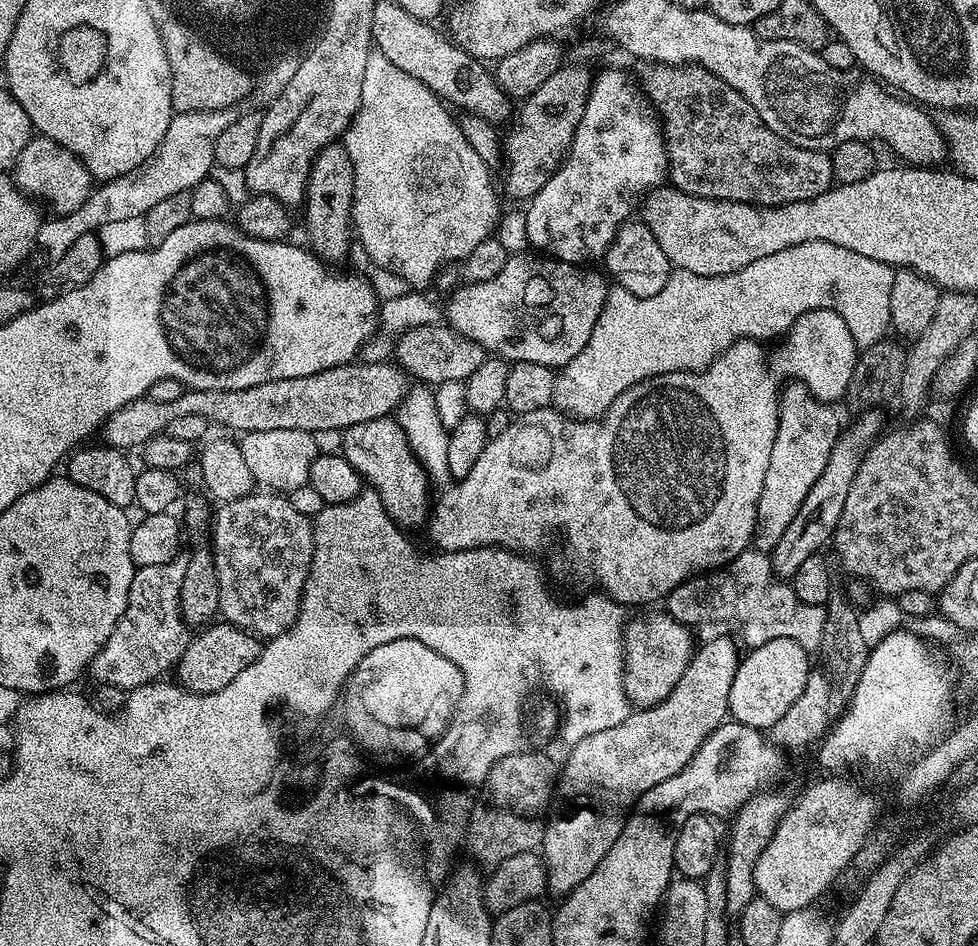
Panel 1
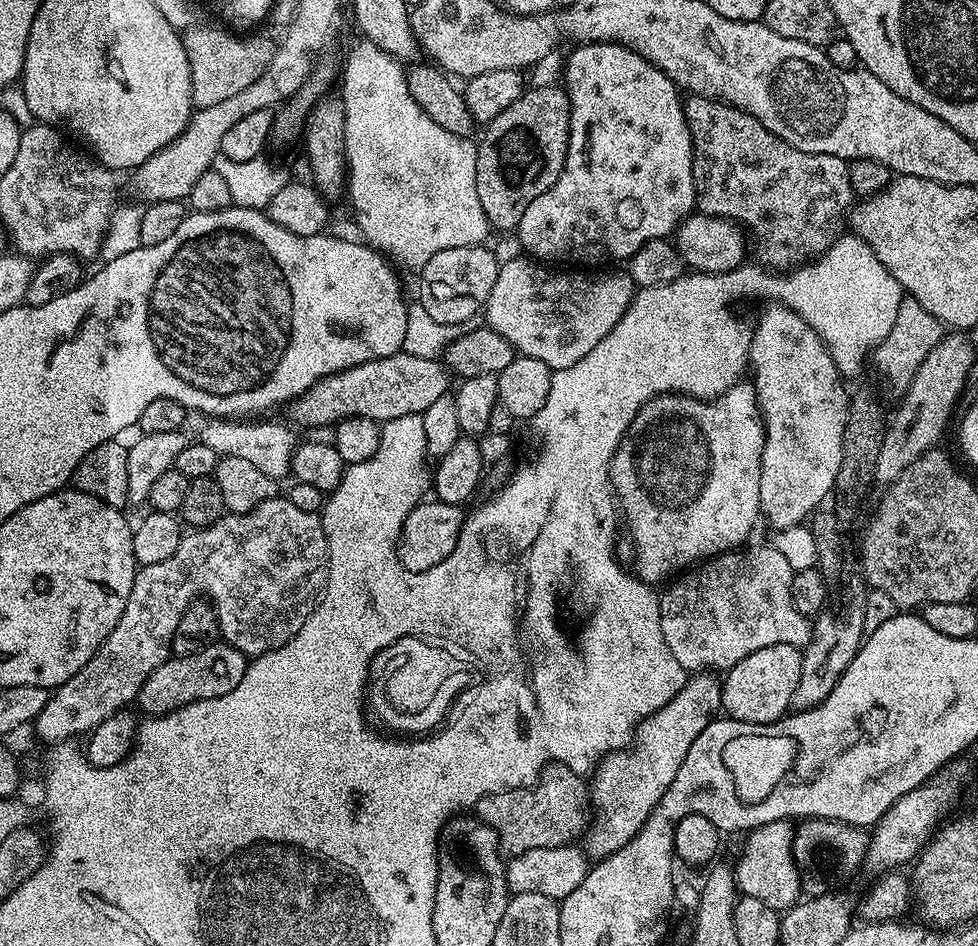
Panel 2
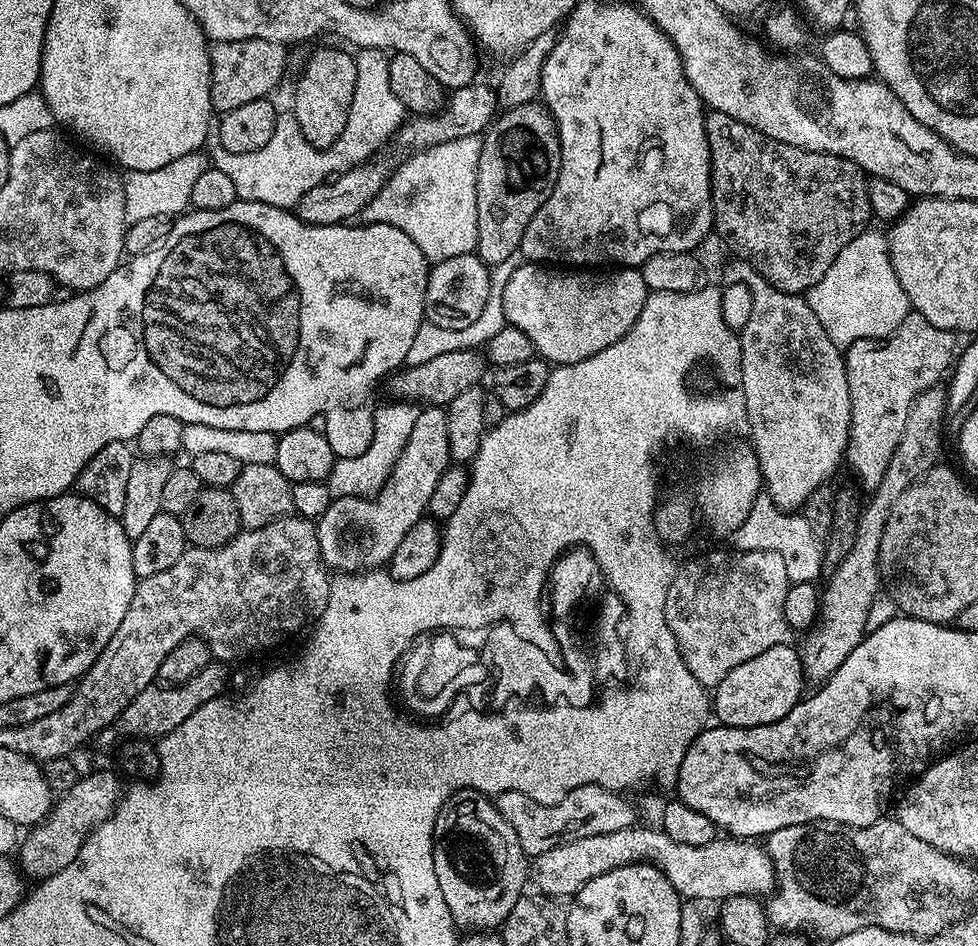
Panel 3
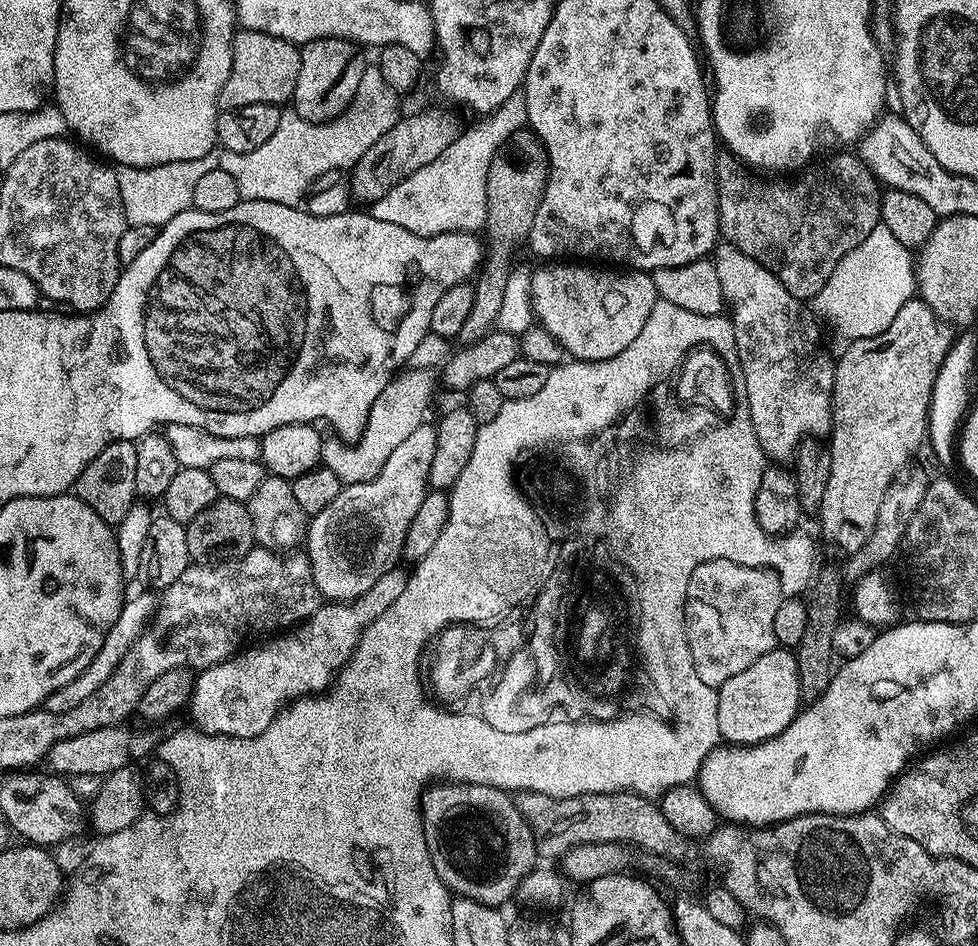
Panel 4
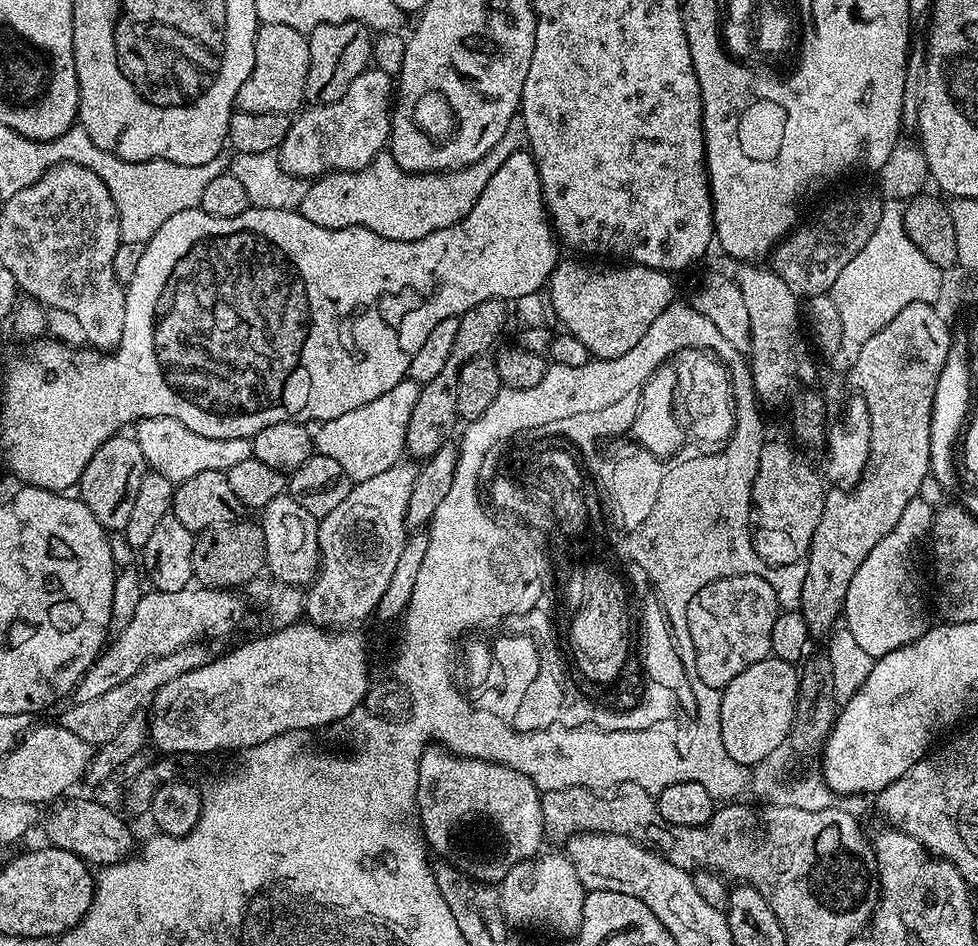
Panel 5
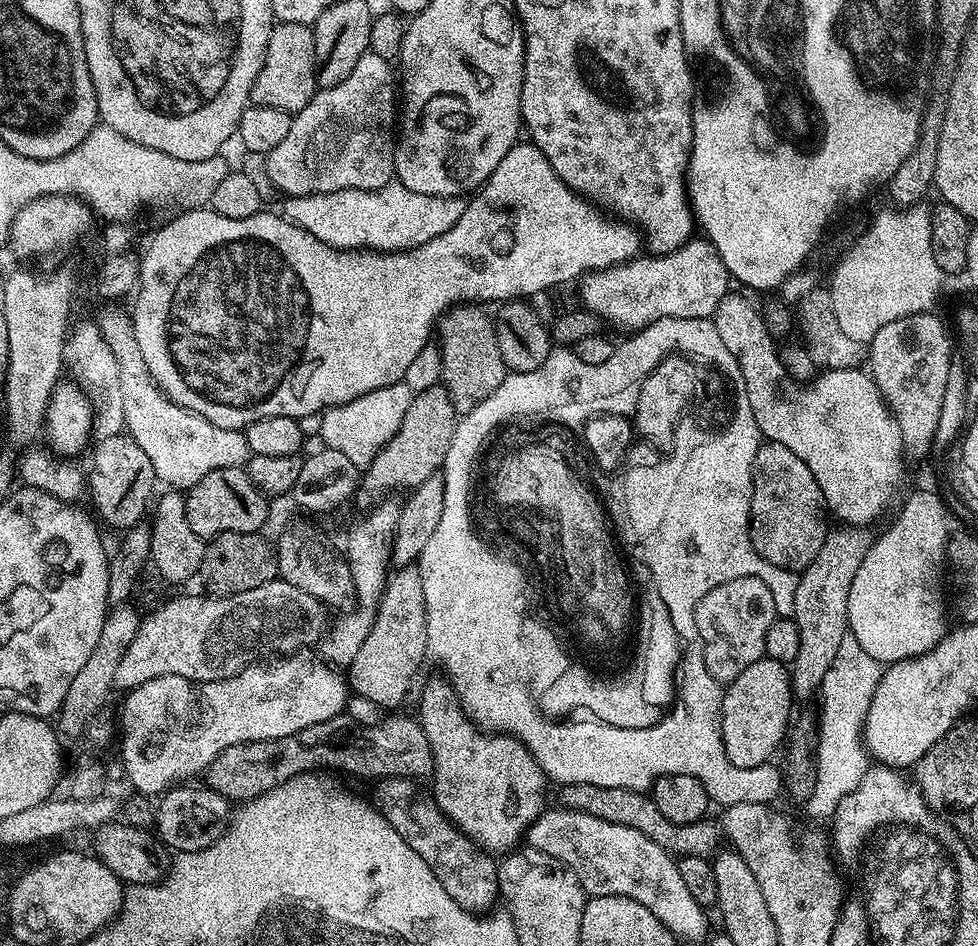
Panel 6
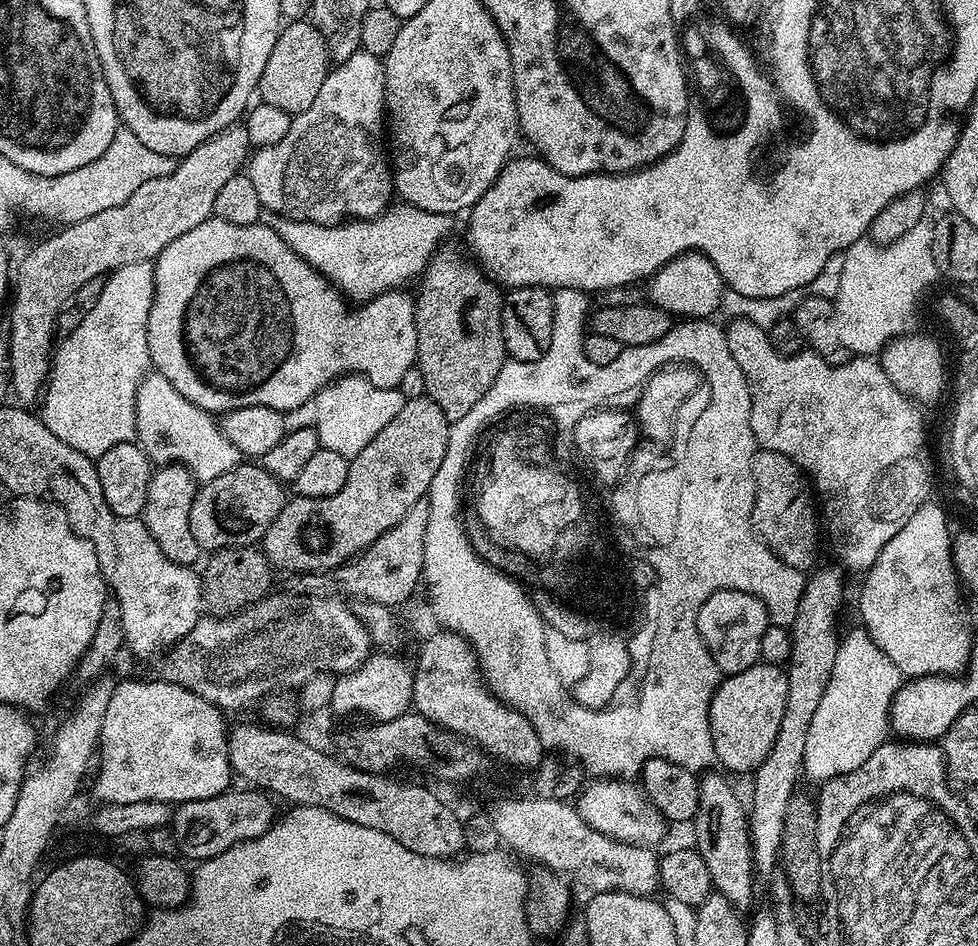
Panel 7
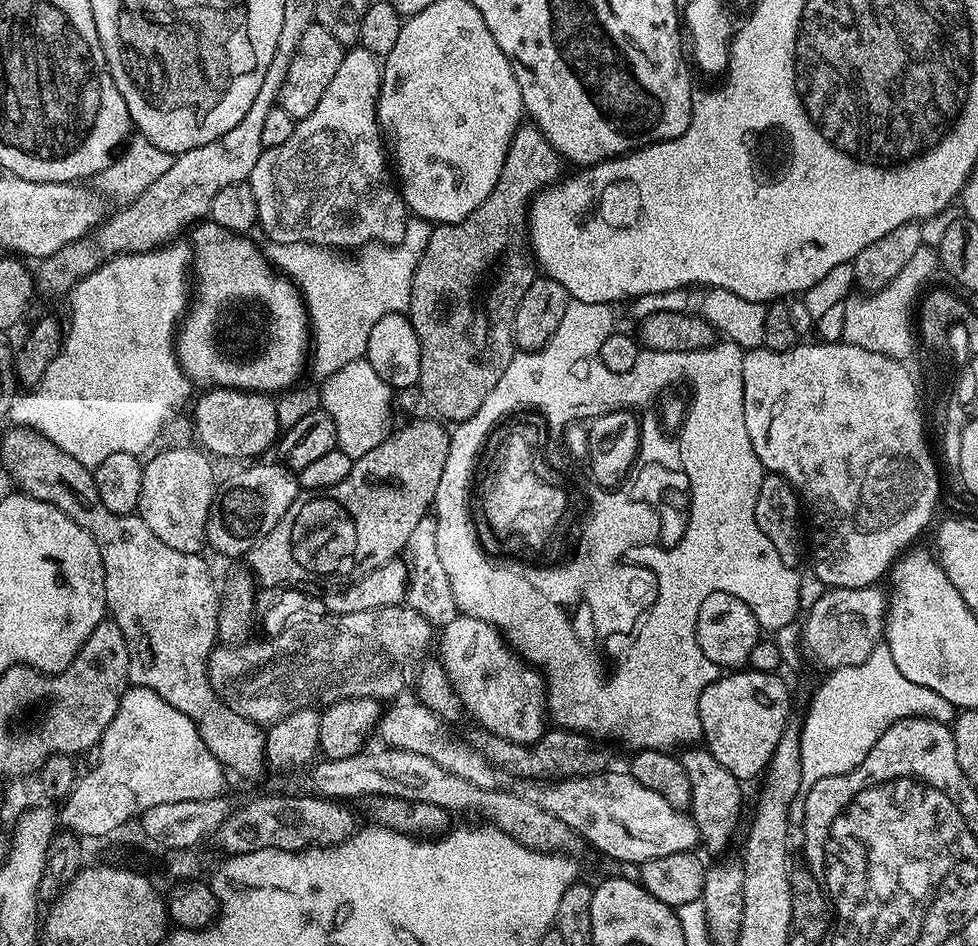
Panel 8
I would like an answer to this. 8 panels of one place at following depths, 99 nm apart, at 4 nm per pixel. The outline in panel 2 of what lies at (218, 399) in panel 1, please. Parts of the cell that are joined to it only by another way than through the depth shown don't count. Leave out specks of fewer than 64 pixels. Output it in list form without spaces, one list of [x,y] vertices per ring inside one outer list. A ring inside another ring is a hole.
[[[401,350],[394,353],[393,356],[367,360],[353,368],[323,376],[314,386],[310,386],[291,401],[290,408],[292,408],[293,418],[304,428],[324,428],[327,424],[335,426],[341,420],[353,418],[383,422],[394,418],[406,418],[406,414],[418,416],[426,410],[430,410],[431,404],[438,402],[438,398],[449,395],[448,380],[450,381],[450,373],[439,359],[415,357],[414,354]]]

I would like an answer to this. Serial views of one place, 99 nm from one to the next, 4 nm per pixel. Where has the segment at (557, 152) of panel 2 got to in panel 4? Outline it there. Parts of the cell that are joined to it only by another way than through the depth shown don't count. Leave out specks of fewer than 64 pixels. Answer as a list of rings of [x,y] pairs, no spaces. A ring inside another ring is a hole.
[[[521,130],[501,145],[487,176],[484,234],[486,240],[488,236],[489,248],[473,285],[474,303],[470,308],[469,317],[462,324],[458,337],[461,343],[474,344],[495,327],[510,275],[508,248],[514,247],[515,244],[523,245],[527,241],[534,214],[538,214],[538,206],[544,197],[547,181],[548,155],[535,132]]]

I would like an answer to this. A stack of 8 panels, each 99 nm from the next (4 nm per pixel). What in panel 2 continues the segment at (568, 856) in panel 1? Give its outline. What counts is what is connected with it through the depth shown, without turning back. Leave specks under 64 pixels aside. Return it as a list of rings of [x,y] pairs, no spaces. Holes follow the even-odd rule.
[[[711,671],[689,675],[684,688],[674,699],[654,714],[647,716],[641,724],[636,725],[636,735],[631,747],[611,753],[591,773],[590,804],[595,812],[590,827],[582,837],[582,851],[589,861],[605,860],[610,854],[622,850],[622,846],[626,846],[626,842],[630,842],[630,838],[634,838],[638,834],[638,830],[642,830],[642,826],[648,821],[650,814],[658,806],[658,802],[662,802],[662,794],[666,794],[666,790],[670,790],[670,782],[674,782],[674,774],[678,774],[678,769],[686,759],[686,753],[689,752],[690,746],[694,746],[694,738],[698,738],[698,734],[702,734],[702,730],[706,730],[710,721],[717,719],[722,708],[721,687],[721,677]]]

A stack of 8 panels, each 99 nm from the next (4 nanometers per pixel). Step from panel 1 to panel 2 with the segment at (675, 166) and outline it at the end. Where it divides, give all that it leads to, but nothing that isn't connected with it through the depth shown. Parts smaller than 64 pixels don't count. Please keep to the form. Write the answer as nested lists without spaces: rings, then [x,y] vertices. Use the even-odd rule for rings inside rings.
[[[689,95],[684,100],[684,113],[692,131],[696,208],[703,215],[733,221],[751,235],[753,232],[756,235],[755,259],[767,262],[776,270],[799,266],[827,249],[834,239],[840,219],[849,215],[854,204],[849,161],[834,158],[834,154],[810,154],[798,150],[790,146],[790,142],[766,130],[766,126],[762,126],[762,122],[758,122],[758,118],[749,112],[720,100],[712,100],[709,96]]]

